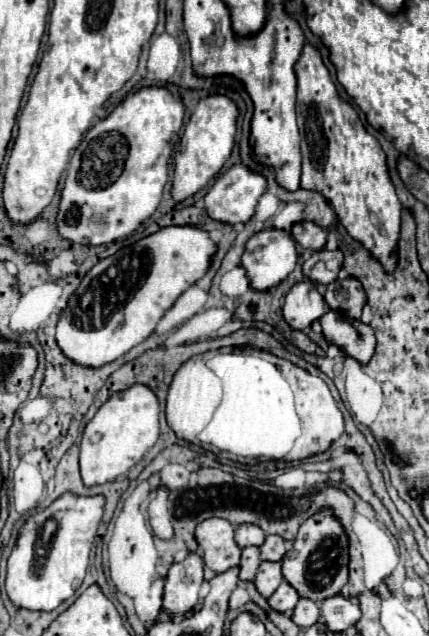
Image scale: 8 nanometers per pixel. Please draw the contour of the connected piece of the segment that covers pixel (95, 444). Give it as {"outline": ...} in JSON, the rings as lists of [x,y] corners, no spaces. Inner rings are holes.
{"outline":[[[134,385],[126,391],[114,393],[94,415],[94,419],[86,425],[82,443],[80,443],[80,473],[86,487],[104,485],[114,481],[118,475],[126,473],[134,467],[146,451],[158,441],[160,425],[158,425],[158,399],[156,395],[144,387]]]}

